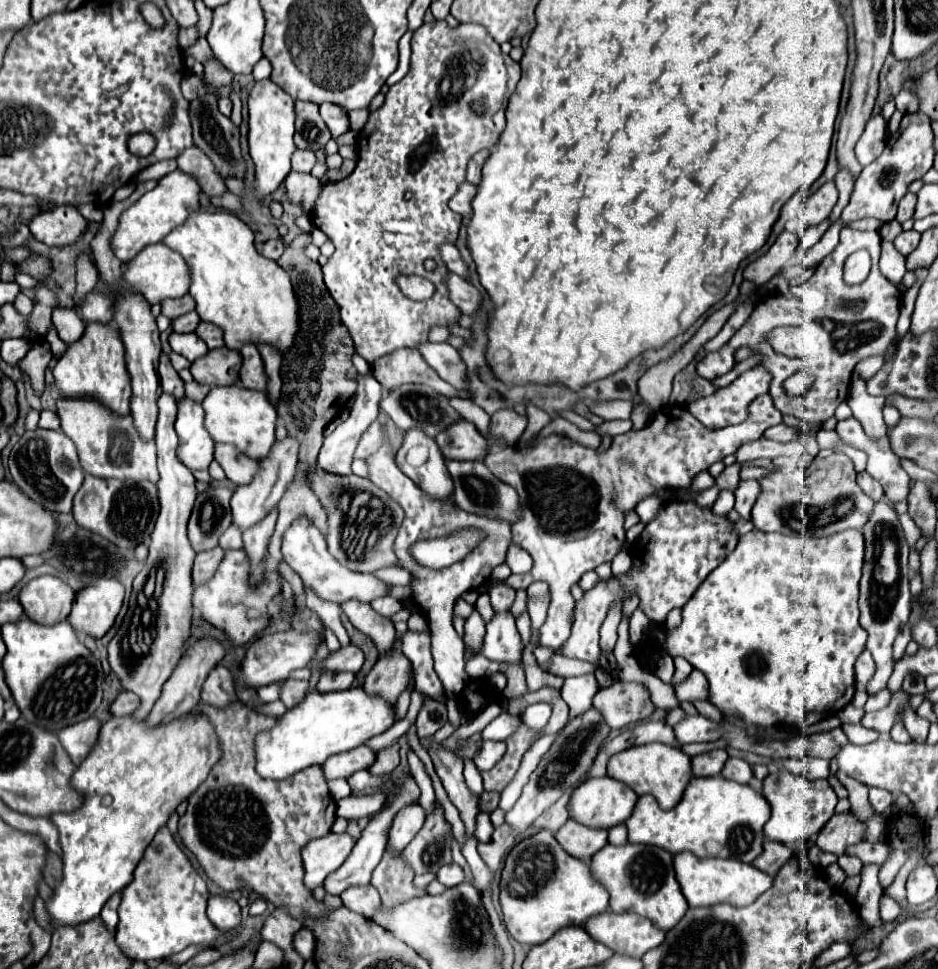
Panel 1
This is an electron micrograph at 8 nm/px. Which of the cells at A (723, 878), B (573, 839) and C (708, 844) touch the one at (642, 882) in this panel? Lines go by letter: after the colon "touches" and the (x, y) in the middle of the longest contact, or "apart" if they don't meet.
A: touches (678, 882)
B: touches (597, 851)
C: touches (652, 845)

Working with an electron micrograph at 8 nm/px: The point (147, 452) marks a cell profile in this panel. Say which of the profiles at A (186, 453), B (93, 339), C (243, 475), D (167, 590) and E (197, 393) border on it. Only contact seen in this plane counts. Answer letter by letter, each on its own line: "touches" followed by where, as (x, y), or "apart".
A: apart
B: touches (96, 399)
C: apart
D: touches (156, 461)
E: apart

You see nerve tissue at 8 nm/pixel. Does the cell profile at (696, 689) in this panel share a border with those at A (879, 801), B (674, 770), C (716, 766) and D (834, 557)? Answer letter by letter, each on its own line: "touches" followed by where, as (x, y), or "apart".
A: apart
B: apart
C: apart
D: touches (706, 679)

